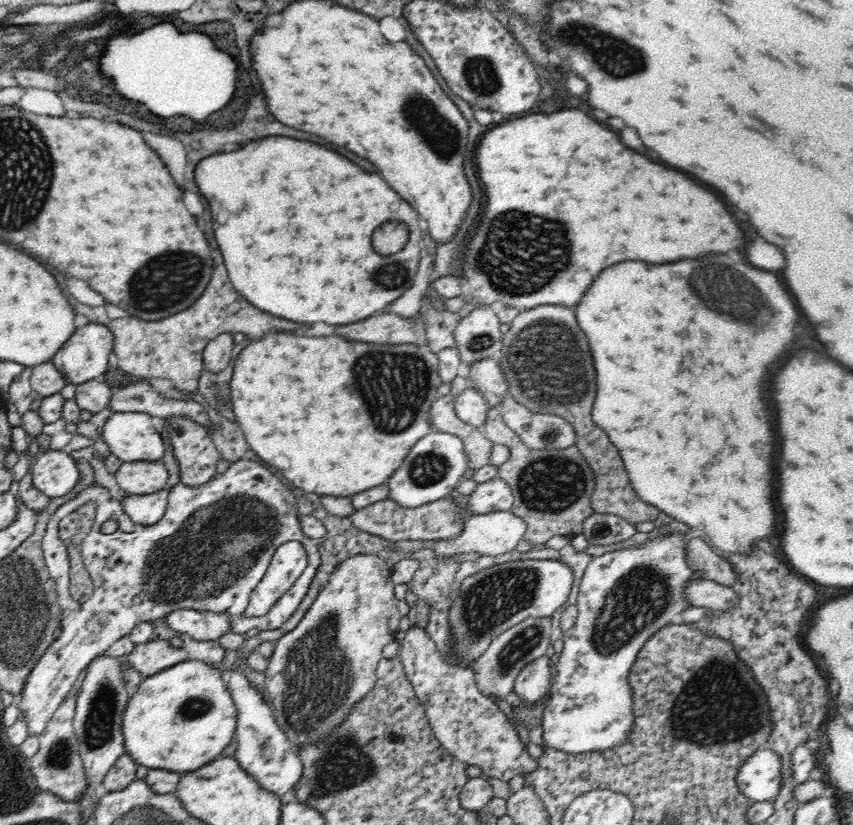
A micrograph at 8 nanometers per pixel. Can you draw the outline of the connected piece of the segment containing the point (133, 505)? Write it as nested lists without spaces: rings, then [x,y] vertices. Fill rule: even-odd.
[[[167,489],[158,490],[153,494],[128,495],[121,506],[124,513],[139,525],[156,524],[163,518],[167,508],[169,492]]]

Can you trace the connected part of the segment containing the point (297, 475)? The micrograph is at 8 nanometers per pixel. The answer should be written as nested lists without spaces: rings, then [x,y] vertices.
[[[268,332],[262,338],[254,339],[252,343],[244,347],[237,356],[232,368],[232,378],[228,382],[228,394],[230,395],[230,408],[240,424],[246,442],[256,454],[272,468],[279,470],[284,481],[294,483],[298,489],[317,495],[350,497],[351,495],[384,485],[391,478],[408,454],[408,450],[423,436],[430,433],[428,412],[434,400],[438,398],[438,386],[442,384],[438,373],[438,357],[432,353],[426,345],[401,344],[364,344],[364,342],[352,342],[340,336],[296,336],[294,332]]]

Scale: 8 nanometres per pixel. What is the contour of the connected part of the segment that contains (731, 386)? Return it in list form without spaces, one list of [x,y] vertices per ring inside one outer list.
[[[708,254],[696,260],[678,260],[670,264],[648,264],[648,262],[622,262],[604,268],[588,288],[588,294],[574,306],[578,326],[584,330],[592,348],[596,366],[596,400],[592,404],[592,421],[600,427],[610,443],[618,448],[632,490],[638,499],[656,507],[660,512],[683,522],[688,527],[705,532],[704,539],[719,552],[732,555],[748,554],[752,542],[768,538],[778,532],[778,516],[772,498],[774,490],[774,460],[776,460],[776,432],[772,424],[772,410],[766,402],[766,380],[770,370],[778,366],[794,346],[794,328],[798,324],[798,308],[792,302],[788,290],[780,284],[776,274],[754,270],[746,264],[738,264],[728,254]]]

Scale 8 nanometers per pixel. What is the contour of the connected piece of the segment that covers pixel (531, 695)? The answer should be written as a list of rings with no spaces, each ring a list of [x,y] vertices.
[[[549,655],[530,661],[530,664],[527,664],[516,677],[513,692],[528,702],[536,702],[542,696],[546,696],[551,689],[550,661]]]

